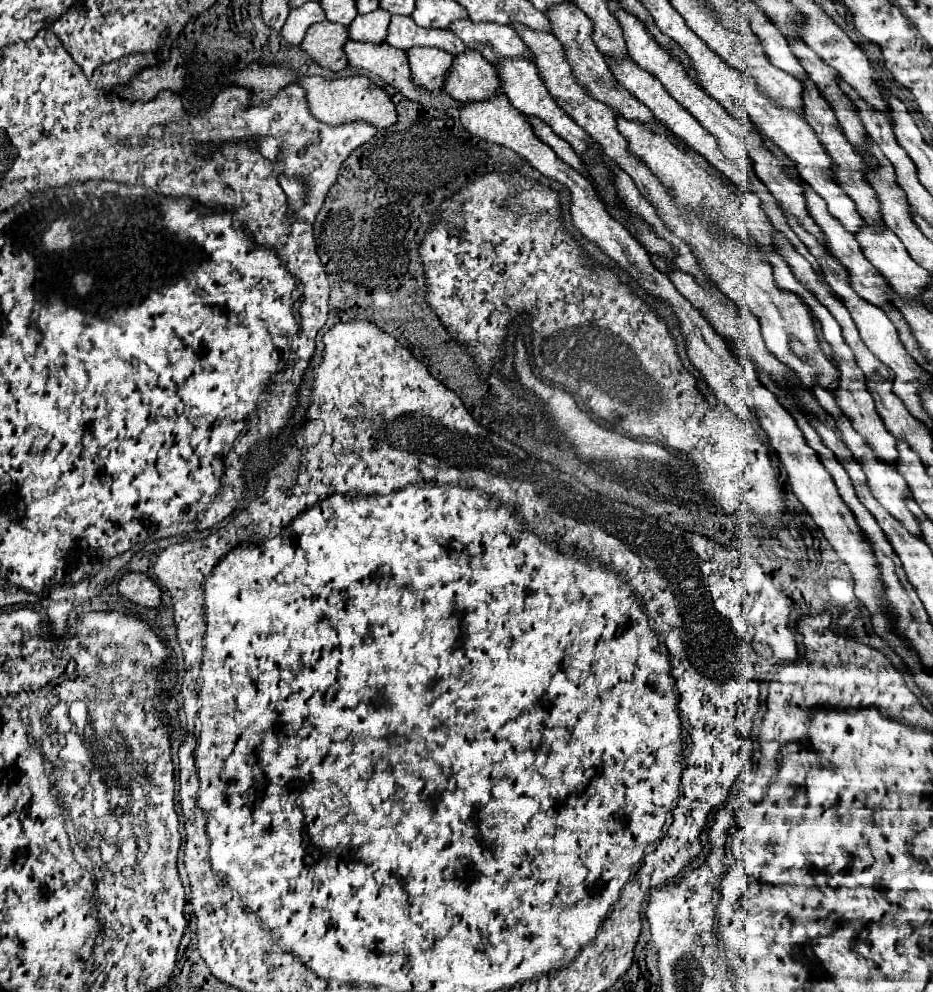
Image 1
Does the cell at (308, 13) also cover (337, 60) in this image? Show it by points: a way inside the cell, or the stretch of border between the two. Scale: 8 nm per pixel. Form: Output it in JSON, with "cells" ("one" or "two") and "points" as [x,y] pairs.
{"cells":"two","points":[[300,45],[304,41],[306,32],[308,31],[308,28],[310,28],[310,26],[313,26],[318,22],[324,22],[324,20],[327,19]]}

